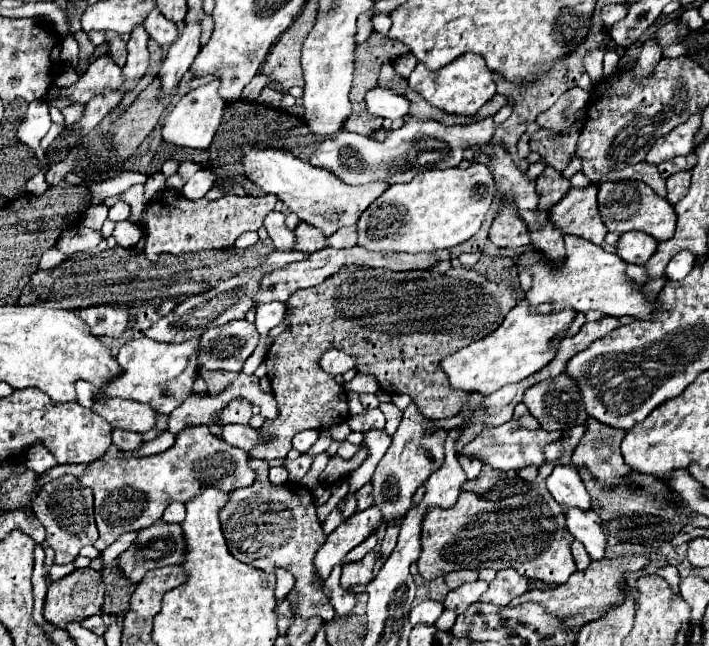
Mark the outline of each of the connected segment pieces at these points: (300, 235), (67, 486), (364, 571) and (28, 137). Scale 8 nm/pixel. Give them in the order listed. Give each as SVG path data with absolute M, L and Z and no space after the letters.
M300 223L296 227L296 251L302 251L302 253L314 253L314 251L320 251L326 247L326 239L324 239L324 233L308 223Z
M64 475L46 483L38 495L32 499L32 511L46 527L46 543L56 553L56 563L64 565L78 557L80 549L86 545L94 545L98 541L98 529L94 523L94 507L92 507L92 489L78 483L74 475Z
M372 551L360 563L346 563L342 567L342 579L340 579L342 587L348 589L354 585L368 585L374 579L372 569L374 569L376 559L378 559L378 553Z
M32 101L28 105L26 117L20 123L18 133L16 133L16 137L20 139L20 143L28 145L28 147L35 151L38 161L40 161L41 169L45 173L48 171L49 165L45 157L45 151L40 146L40 139L48 133L50 125L52 125L52 121L50 121L48 103L46 101Z

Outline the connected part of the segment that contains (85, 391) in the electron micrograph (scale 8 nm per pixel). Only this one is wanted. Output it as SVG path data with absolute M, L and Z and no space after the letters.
M80 381L78 383L78 403L84 407L92 407L92 385Z

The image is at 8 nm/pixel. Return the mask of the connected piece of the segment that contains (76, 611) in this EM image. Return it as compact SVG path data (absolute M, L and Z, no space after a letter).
M92 567L88 569L76 569L68 577L52 583L46 593L46 603L44 603L44 619L52 623L54 627L66 629L68 623L72 621L84 621L90 615L98 615L104 605L104 583L102 575L94 571Z

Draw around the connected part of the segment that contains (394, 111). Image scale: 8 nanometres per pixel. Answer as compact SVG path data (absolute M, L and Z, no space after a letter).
M374 87L364 97L368 113L374 117L386 117L386 119L400 119L408 115L410 101L398 93L392 93L390 89Z

